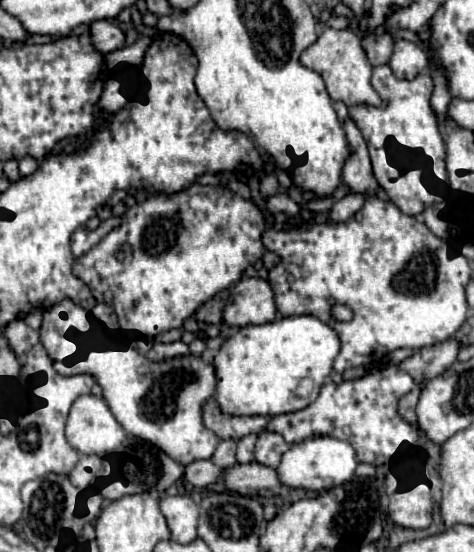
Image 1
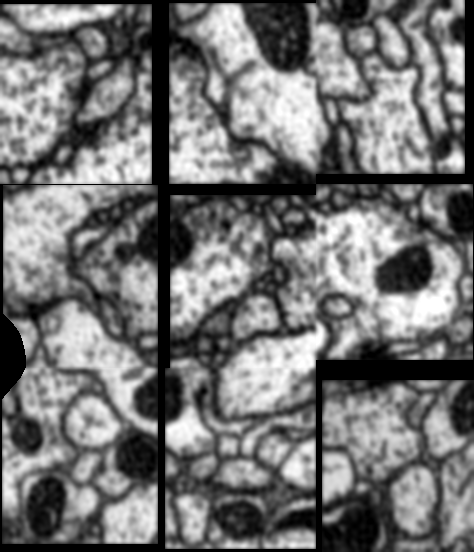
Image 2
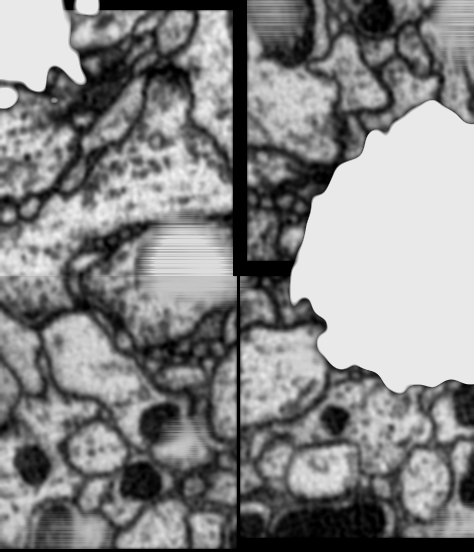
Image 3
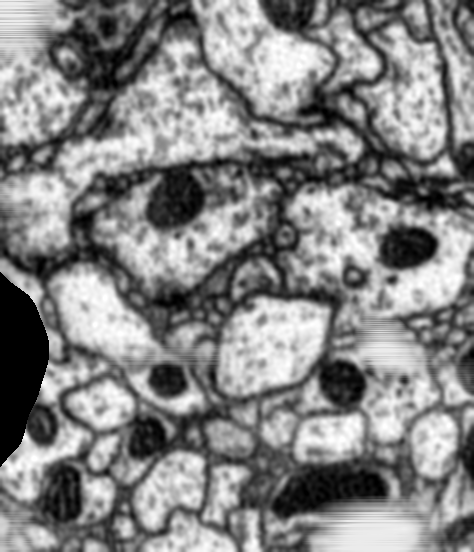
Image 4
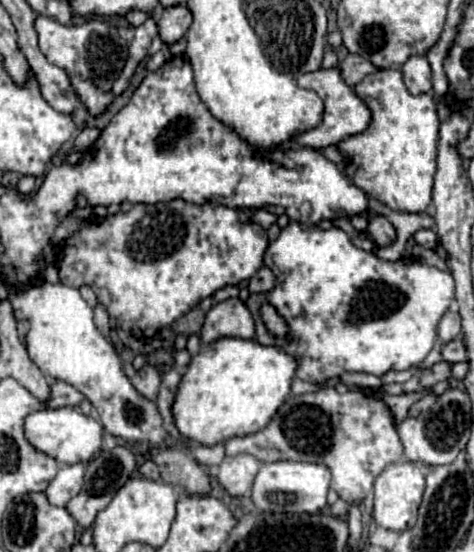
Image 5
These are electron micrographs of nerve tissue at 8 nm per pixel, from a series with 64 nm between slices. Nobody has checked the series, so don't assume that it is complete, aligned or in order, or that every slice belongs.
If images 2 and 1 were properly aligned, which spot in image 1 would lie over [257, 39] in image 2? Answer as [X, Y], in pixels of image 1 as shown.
[246, 36]

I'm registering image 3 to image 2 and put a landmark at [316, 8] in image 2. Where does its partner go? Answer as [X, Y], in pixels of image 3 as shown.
[340, 17]

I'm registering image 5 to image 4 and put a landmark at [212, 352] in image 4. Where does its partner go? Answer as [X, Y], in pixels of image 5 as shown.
[183, 389]

